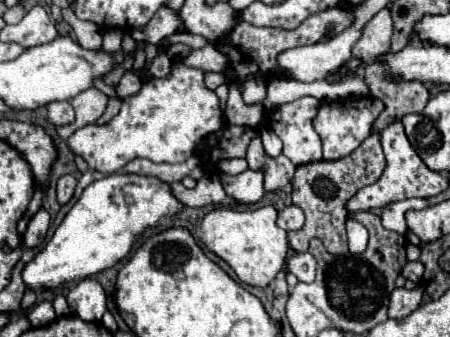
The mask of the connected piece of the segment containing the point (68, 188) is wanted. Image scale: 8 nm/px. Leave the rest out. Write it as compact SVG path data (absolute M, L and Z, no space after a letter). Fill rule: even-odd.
M63 175L57 181L57 201L59 201L59 205L65 205L71 199L75 185L77 185L77 181L75 181L73 175Z

